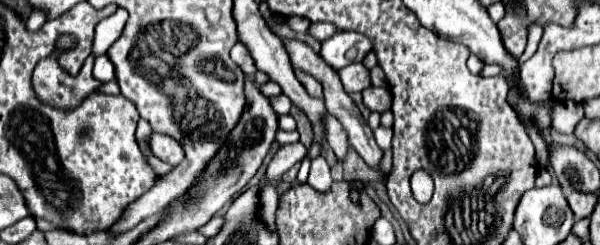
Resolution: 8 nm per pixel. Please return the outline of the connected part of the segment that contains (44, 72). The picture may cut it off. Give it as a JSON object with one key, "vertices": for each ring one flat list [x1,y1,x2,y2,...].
{"vertices":[[60,36,56,44,56,52,44,60,40,60,34,68,34,90,38,98,56,108,76,108,90,92,98,90,102,82,92,76,94,56,88,56,80,74,72,78,60,64,58,54,76,46,74,36]]}

